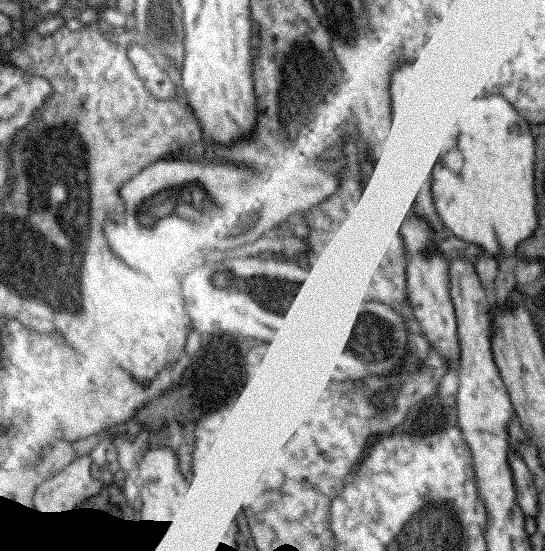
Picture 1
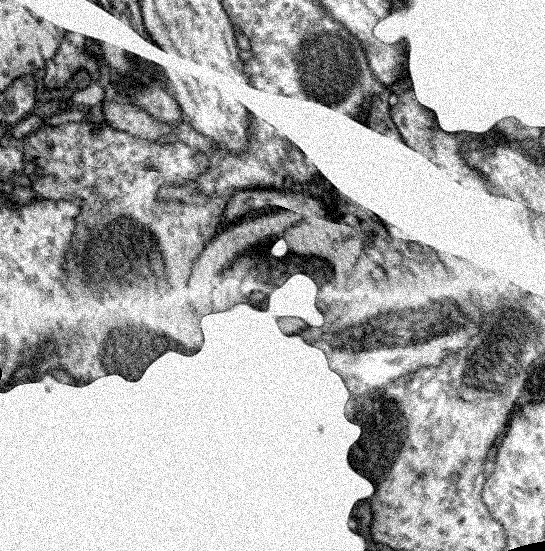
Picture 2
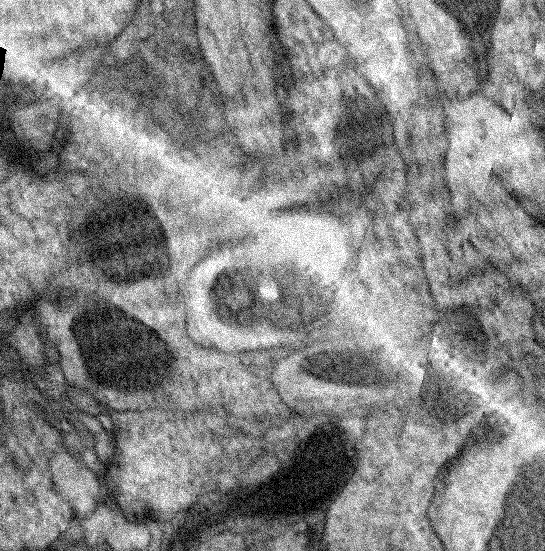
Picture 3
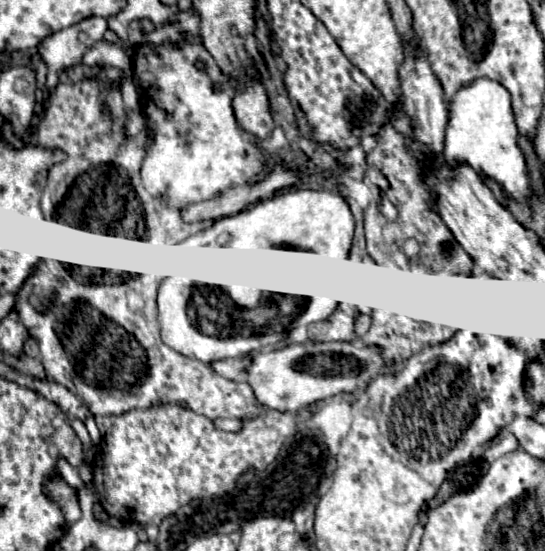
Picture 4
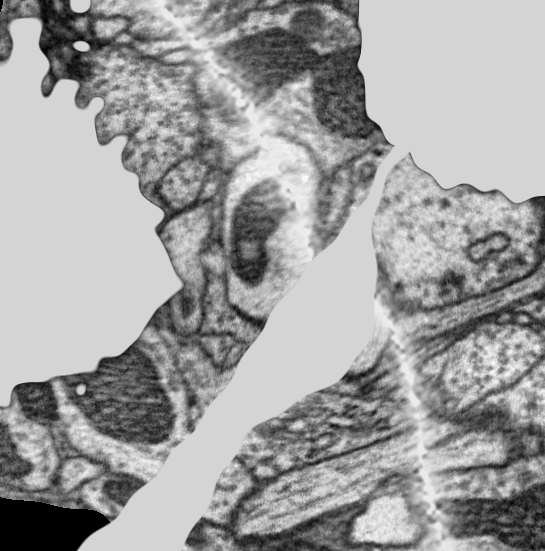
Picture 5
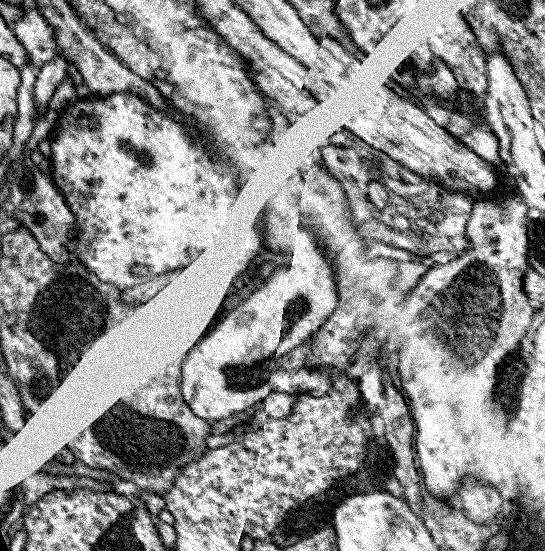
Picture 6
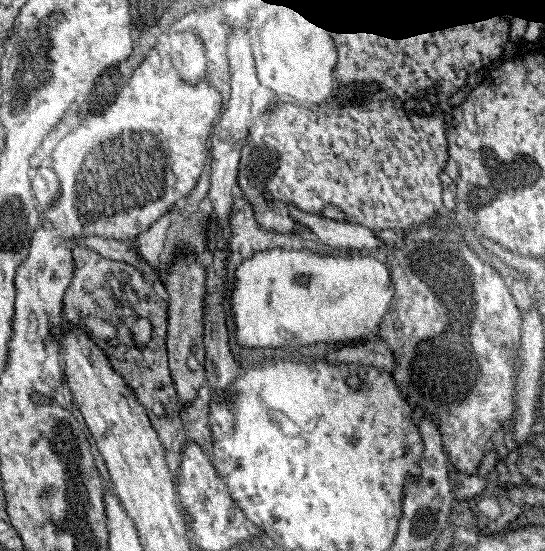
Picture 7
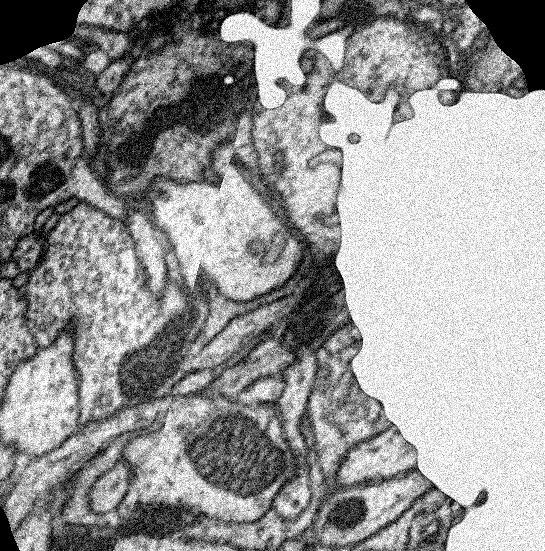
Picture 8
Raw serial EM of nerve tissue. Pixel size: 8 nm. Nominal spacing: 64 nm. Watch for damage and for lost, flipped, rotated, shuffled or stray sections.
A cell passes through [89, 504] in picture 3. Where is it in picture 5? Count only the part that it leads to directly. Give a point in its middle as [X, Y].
[79, 25]

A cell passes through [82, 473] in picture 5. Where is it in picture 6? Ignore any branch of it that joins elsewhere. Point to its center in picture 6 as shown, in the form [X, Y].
[535, 285]

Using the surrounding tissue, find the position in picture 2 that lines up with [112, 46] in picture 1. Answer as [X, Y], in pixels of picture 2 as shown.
[96, 122]

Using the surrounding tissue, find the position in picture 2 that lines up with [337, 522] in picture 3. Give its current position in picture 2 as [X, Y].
[387, 508]

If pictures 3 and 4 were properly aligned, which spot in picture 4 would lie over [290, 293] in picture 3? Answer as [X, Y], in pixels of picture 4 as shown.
[267, 299]

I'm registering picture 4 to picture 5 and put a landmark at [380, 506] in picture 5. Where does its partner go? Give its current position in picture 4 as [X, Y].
[472, 141]

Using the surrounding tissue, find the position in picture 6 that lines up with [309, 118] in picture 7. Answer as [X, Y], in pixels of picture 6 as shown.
[333, 478]

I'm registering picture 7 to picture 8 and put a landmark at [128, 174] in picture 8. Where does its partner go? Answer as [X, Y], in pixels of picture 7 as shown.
[435, 264]

